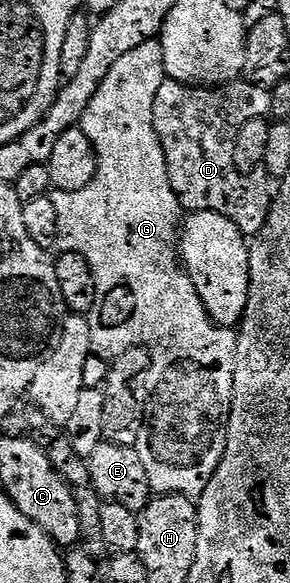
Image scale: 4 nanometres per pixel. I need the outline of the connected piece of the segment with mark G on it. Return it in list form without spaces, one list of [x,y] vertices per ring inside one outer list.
[[[158,39],[145,41],[145,45],[137,45],[133,53],[125,53],[113,69],[109,69],[109,77],[101,81],[93,101],[89,101],[89,109],[85,109],[81,124],[81,134],[91,143],[91,150],[95,155],[95,176],[76,191],[50,192],[49,198],[53,201],[57,219],[57,247],[60,252],[74,253],[82,257],[93,277],[95,278],[95,300],[89,314],[86,316],[89,325],[89,337],[92,344],[97,345],[97,354],[108,361],[116,355],[125,353],[131,347],[144,347],[151,355],[151,375],[153,376],[153,397],[148,398],[146,405],[147,418],[141,433],[137,437],[134,449],[141,457],[141,465],[145,465],[145,477],[149,481],[155,495],[190,495],[198,497],[209,485],[213,473],[217,473],[217,465],[221,465],[221,457],[225,453],[227,444],[227,416],[231,413],[233,393],[233,373],[235,372],[235,340],[234,330],[226,327],[216,327],[209,317],[193,281],[187,278],[186,271],[181,266],[180,256],[177,254],[176,240],[181,235],[181,208],[173,189],[169,185],[169,173],[165,165],[165,153],[159,144],[157,133],[153,129],[153,101],[157,89],[165,82],[163,73],[163,50]]]

